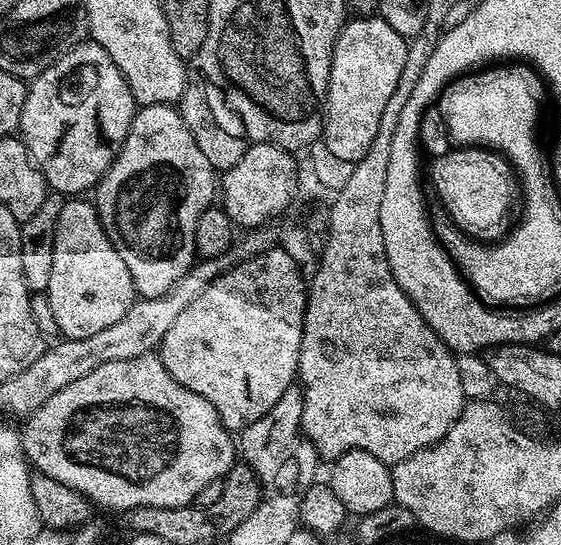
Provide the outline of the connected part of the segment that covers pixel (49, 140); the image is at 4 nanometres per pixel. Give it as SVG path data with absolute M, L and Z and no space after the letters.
M84 39L80 45L72 44L66 51L42 69L26 86L23 114L19 120L21 140L27 146L31 157L38 165L48 186L59 195L83 195L94 190L107 168L115 161L115 155L123 146L131 121L135 118L137 106L133 95L123 78L123 72L97 42Z

